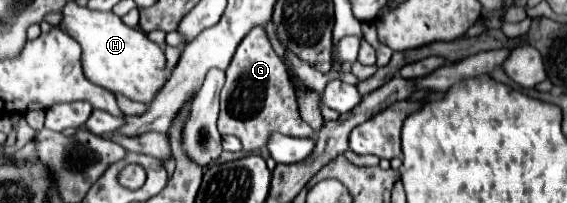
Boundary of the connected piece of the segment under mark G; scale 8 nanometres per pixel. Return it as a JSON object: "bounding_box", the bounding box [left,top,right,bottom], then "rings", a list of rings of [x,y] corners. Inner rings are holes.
{"bounding_box":[218,27,314,153],"rings":[[[256,27],[244,37],[226,69],[226,83],[220,93],[218,129],[222,135],[238,137],[246,153],[262,149],[272,131],[290,137],[314,137],[312,127],[300,117],[296,91],[290,83],[286,65],[274,53],[264,27]]]}

